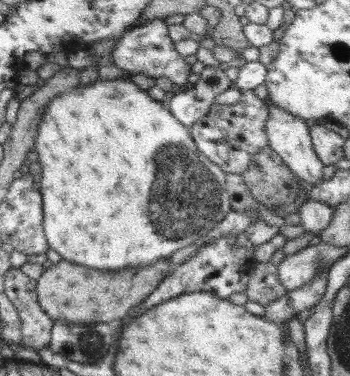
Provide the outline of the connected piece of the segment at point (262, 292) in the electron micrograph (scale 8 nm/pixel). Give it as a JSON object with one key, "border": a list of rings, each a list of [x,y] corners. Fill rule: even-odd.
{"border":[[[256,262],[254,270],[244,291],[249,300],[266,306],[289,292],[279,279],[277,266],[271,262]]]}

